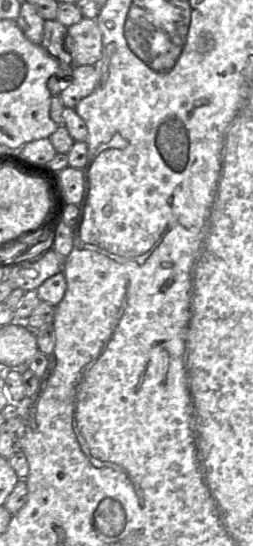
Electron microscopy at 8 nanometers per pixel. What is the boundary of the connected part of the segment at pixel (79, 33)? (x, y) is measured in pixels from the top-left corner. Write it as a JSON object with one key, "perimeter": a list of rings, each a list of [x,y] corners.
{"perimeter":[[[83,17],[77,24],[67,27],[64,49],[71,55],[73,66],[94,65],[102,55],[102,33],[96,19]]]}

